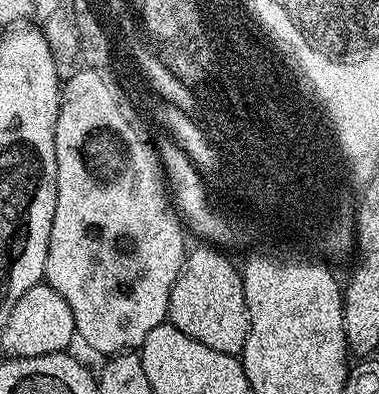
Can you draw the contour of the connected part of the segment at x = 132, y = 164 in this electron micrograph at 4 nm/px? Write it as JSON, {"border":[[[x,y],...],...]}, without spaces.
{"border":[[[73,72],[69,77],[69,81],[67,78],[63,82],[60,91],[60,110],[56,124],[56,206],[54,223],[50,227],[50,247],[44,264],[44,281],[50,287],[54,287],[54,291],[58,291],[58,295],[66,299],[66,303],[70,303],[70,311],[74,311],[74,323],[79,340],[84,340],[94,352],[115,355],[125,351],[136,351],[144,344],[146,335],[154,331],[154,327],[165,324],[170,291],[178,279],[180,269],[184,266],[186,229],[181,218],[174,212],[174,201],[170,196],[169,182],[166,180],[166,169],[160,164],[153,134],[148,134],[149,122],[137,117],[131,99],[120,93],[120,89],[112,84],[108,76],[101,76],[100,72],[83,74]]]}

